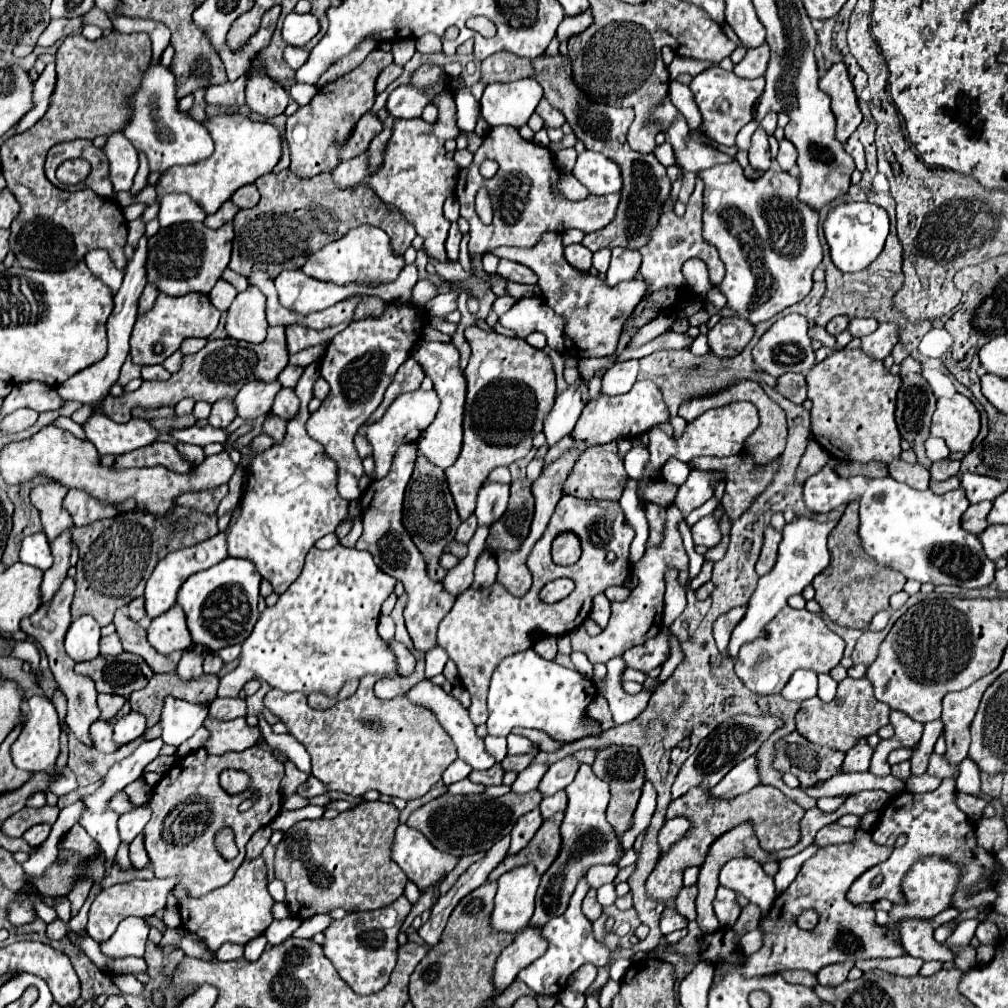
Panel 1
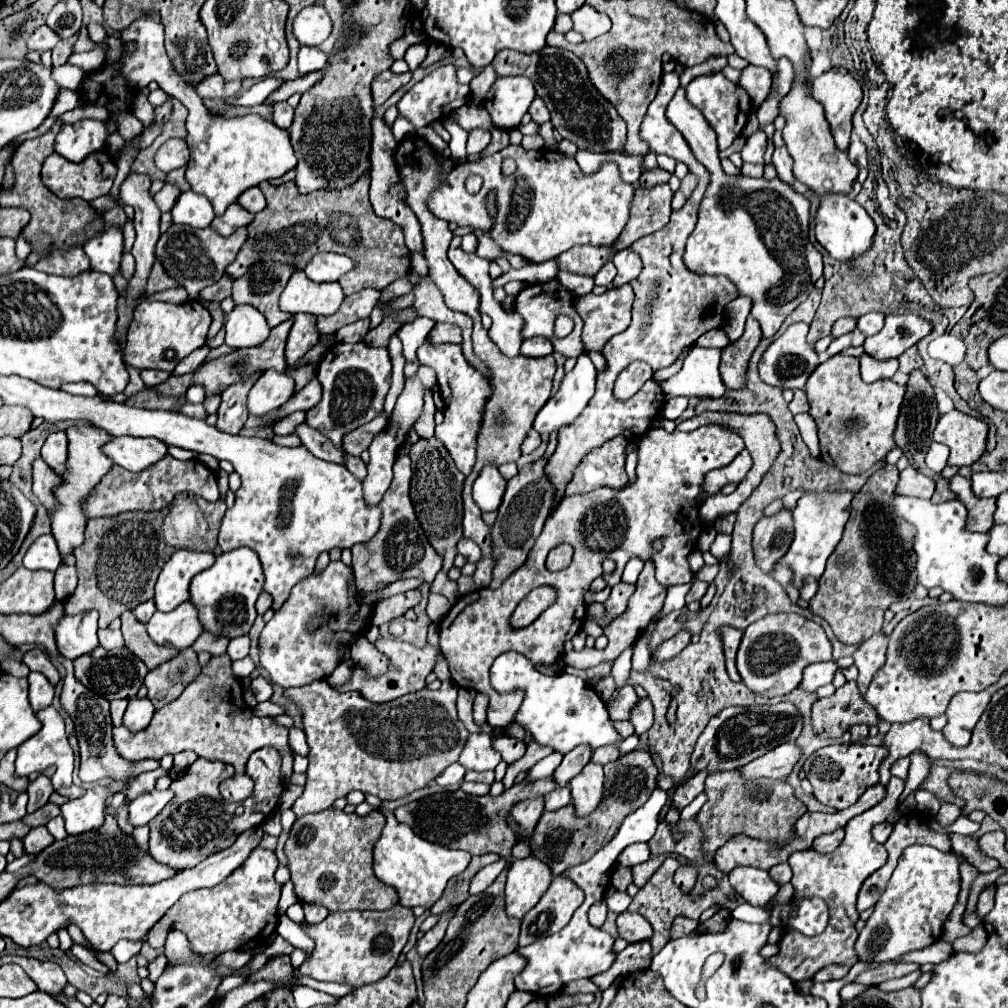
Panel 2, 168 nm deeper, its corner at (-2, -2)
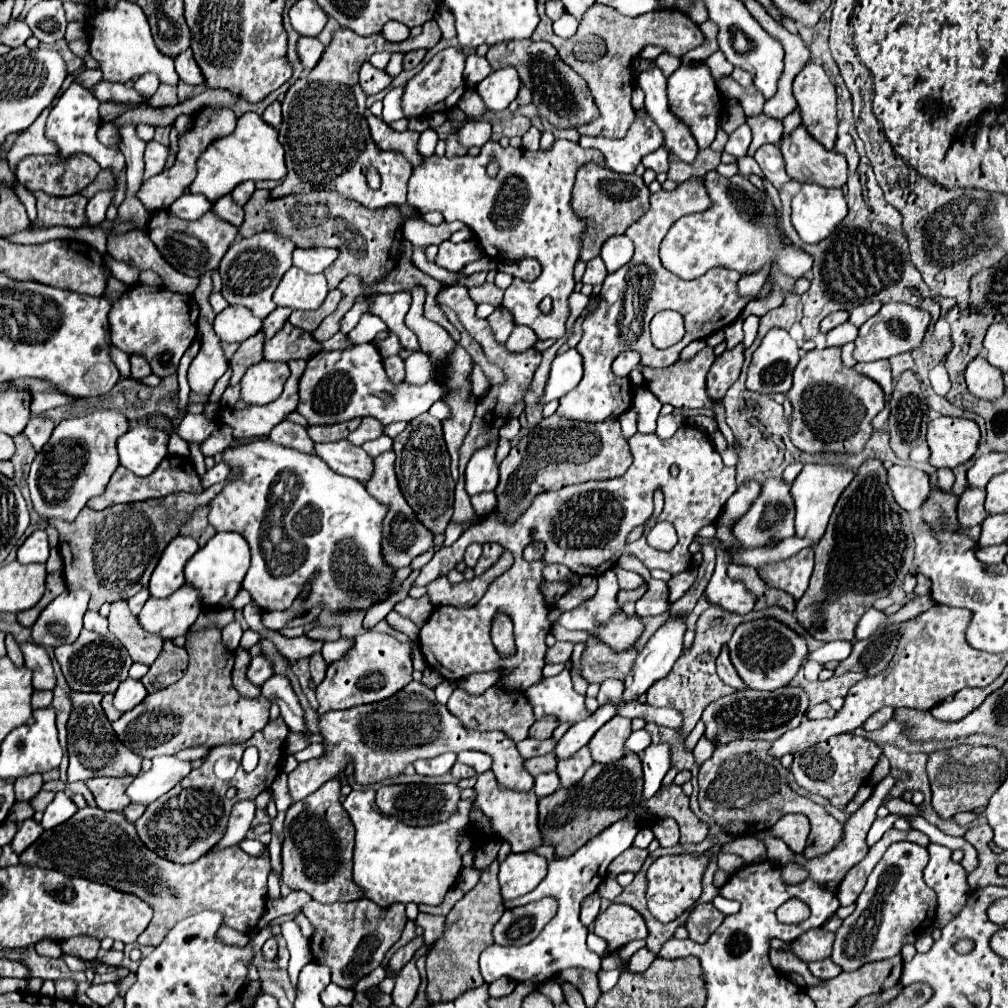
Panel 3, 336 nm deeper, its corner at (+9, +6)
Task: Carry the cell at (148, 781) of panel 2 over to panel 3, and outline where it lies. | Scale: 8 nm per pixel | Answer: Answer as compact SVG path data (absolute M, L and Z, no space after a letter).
M121 776L121 778L91 778L85 782L85 786L95 796L95 802L101 810L113 810L123 812L125 806L129 806L129 796L125 794L127 786L133 782L133 776Z

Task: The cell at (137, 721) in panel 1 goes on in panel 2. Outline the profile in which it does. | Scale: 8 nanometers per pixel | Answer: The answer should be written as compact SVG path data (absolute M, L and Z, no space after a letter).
M148 698L130 700L122 724L124 724L130 732L142 732L142 730L150 724L152 714L154 714L154 706L150 704Z

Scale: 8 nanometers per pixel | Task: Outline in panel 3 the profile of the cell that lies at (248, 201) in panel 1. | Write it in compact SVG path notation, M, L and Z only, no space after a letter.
M243 182L243 184L239 184L233 192L231 192L231 198L237 202L237 204L245 204L249 198L251 198L251 194L255 192L255 184L253 182Z

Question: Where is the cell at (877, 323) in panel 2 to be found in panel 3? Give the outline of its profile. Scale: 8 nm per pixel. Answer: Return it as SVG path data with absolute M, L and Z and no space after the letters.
M869 302L869 304L861 304L861 306L857 306L853 312L851 312L851 318L849 318L849 322L851 324L855 324L857 328L861 326L861 324L865 324L871 316L875 316L879 310L881 310L881 302Z

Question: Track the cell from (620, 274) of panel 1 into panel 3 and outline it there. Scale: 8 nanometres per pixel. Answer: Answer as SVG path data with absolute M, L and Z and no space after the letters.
M625 234L609 238L601 248L601 258L607 266L607 272L619 270L623 264L627 264L631 256L633 256L633 242Z

